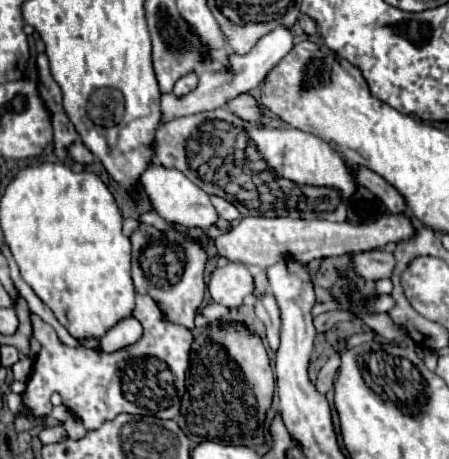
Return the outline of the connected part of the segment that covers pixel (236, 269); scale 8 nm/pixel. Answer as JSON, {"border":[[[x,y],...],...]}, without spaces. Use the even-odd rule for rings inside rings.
{"border":[[[227,264],[223,268],[215,268],[211,280],[207,284],[213,302],[223,304],[227,308],[237,308],[243,304],[253,288],[253,276],[243,264]]]}

